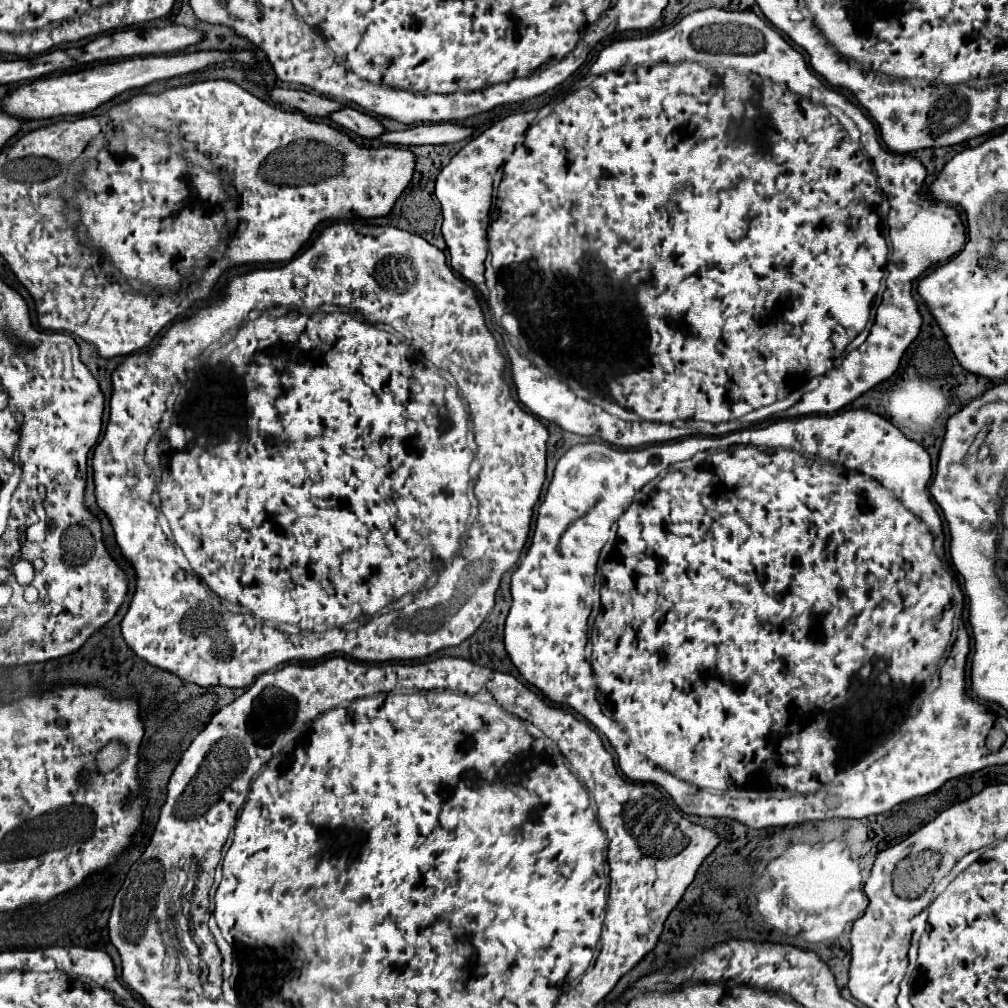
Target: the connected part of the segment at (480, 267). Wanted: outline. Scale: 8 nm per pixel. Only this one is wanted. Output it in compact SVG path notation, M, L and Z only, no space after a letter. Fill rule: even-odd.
M706 8L706 10L700 10L700 12L692 12L692 14L688 14L686 18L682 18L682 22L678 22L676 26L672 26L670 30L656 32L645 38L623 39L618 40L618 42L613 42L599 53L596 62L592 64L589 72L574 84L571 91L570 96L566 96L560 104L557 104L558 101L554 101L539 110L534 110L537 111L537 116L536 112L512 114L512 116L508 116L508 118L496 122L496 124L490 126L488 130L484 130L478 138L470 140L470 142L468 142L468 144L466 144L466 146L464 146L464 148L450 160L450 162L448 162L448 166L444 166L442 172L438 174L438 180L436 180L436 198L440 200L442 214L444 214L444 222L442 222L441 231L442 234L444 234L446 246L448 246L448 250L450 250L450 258L452 258L450 264L452 264L452 268L454 268L460 276L464 276L466 280L470 280L470 282L482 292L482 296L488 298L490 303L500 303L500 300L497 299L496 290L493 289L495 284L498 282L498 284L504 288L504 300L506 300L508 312L502 316L502 326L506 328L508 334L512 334L512 336L516 336L516 338L520 340L520 350L522 350L522 354L532 362L532 364L530 364L524 356L520 356L520 352L510 344L508 334L504 334L504 330L496 326L496 332L500 332L500 334L504 336L504 346L506 346L506 354L508 354L508 360L510 360L510 374L512 374L512 382L514 382L514 386L516 386L516 392L518 392L520 402L522 402L534 416L538 416L538 418L542 418L542 420L548 420L548 422L554 422L554 424L558 424L558 426L560 426L562 430L566 430L566 432L580 434L580 436L594 436L594 432L596 432L596 436L600 436L600 438L604 440L604 442L600 441L602 450L604 450L604 444L608 444L605 442L614 444L614 446L608 444L608 458L606 458L608 474L604 474L604 490L608 490L608 486L632 486L632 490L640 492L650 480L656 478L656 474L648 474L648 470L644 470L644 458L640 458L640 450L623 450L622 448L638 448L638 446L644 446L644 444L670 442L670 440L678 440L678 438L684 438L684 436L696 436L696 434L704 434L704 436L724 436L724 434L736 432L736 430L740 430L740 424L742 424L742 422L740 422L740 420L734 420L734 418L742 418L744 414L748 414L748 412L752 412L752 410L756 410L756 408L762 408L762 406L768 406L768 404L772 404L772 402L776 402L776 400L786 398L788 394L792 394L794 390L798 390L798 388L804 386L808 380L812 380L814 376L820 376L820 374L824 374L824 376L818 378L818 386L816 386L814 390L806 392L798 404L794 404L792 408L788 408L788 410L782 412L780 416L782 416L782 418L798 418L798 416L810 416L810 414L834 414L834 412L840 410L840 406L850 404L852 400L856 400L858 396L862 396L864 392L868 392L868 390L874 388L876 384L888 380L888 378L898 370L900 360L902 360L902 354L904 354L906 348L916 340L916 336L920 334L920 326L922 326L922 314L918 312L918 302L916 302L914 296L912 296L912 282L914 282L926 268L930 268L932 264L942 262L942 260L946 260L946 258L950 258L950 256L954 256L956 252L962 250L962 246L964 246L964 242L966 242L966 230L964 230L964 224L962 224L960 214L956 212L956 208L952 208L950 204L942 204L942 202L932 204L932 202L928 202L928 200L924 200L924 198L920 196L920 194L922 194L922 182L924 182L924 178L926 178L926 168L922 166L922 162L920 162L918 158L914 158L912 154L894 154L894 152L888 152L888 150L878 142L878 138L876 138L876 128L872 126L872 121L864 116L860 107L856 104L852 104L852 102L850 102L842 92L838 92L836 88L824 84L824 82L818 78L818 74L814 74L814 72L806 66L804 56L802 56L798 50L794 50L794 48L792 48L792 46L790 46L790 44L788 44L776 30L772 30L772 28L770 28L764 20L760 20L752 10L744 10L744 12L726 12L726 10L720 10L720 8ZM810 98L812 98L812 100L824 100L824 106L812 102ZM502 164L504 164L504 176L502 176L502 182L500 182L500 186L498 186L498 198L496 198L494 218L492 218L492 222L490 222L492 182L494 182L494 176L496 176L496 172L498 172L498 168L500 168ZM878 184L880 184L882 192L886 194L886 198L888 198L888 202L890 202L890 214L888 214L890 240L892 240L892 256L890 256L890 262L888 261L890 252L889 247L886 238L884 238L884 234L882 234L880 216L878 216L878 206L880 206L880 202L882 202L882 194L880 194L880 190L878 190ZM887 264L888 278L886 278L886 288L882 296L882 302L880 306L878 306L878 310L876 310L874 326L870 328L870 334L868 334L866 342L864 342L860 348L856 348L856 350L852 350L850 354L846 354L846 356L842 358L842 362L840 362L836 368L832 368L832 366L834 366L834 360L840 358L840 354L844 354L846 346L848 346L848 344L850 344L850 342L864 330L864 326L866 326L866 322L868 322L868 316L870 316L870 310L872 310L872 302L874 302L874 298L878 296L880 291L881 280L885 274ZM602 274L606 274L606 280L614 280L614 282L610 284L614 290L610 292L610 294L612 294L610 298L606 296L606 304L604 304ZM560 370L564 370L564 374L568 374L570 378L564 376ZM729 384L738 387L738 390L734 390L734 388L732 388L732 390L727 390L726 387L729 386ZM676 420L682 420L682 422L686 422L686 420L698 420L698 422L686 422L684 426L672 426L670 422L676 422Z

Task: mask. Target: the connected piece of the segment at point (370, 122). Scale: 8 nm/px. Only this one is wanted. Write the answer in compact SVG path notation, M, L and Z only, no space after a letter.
M344 108L344 110L336 112L330 118L334 122L338 122L340 126L350 128L352 132L356 132L356 134L360 134L364 138L378 138L378 136L382 136L386 132L384 126L372 114L366 114L366 112L354 110L354 108Z

